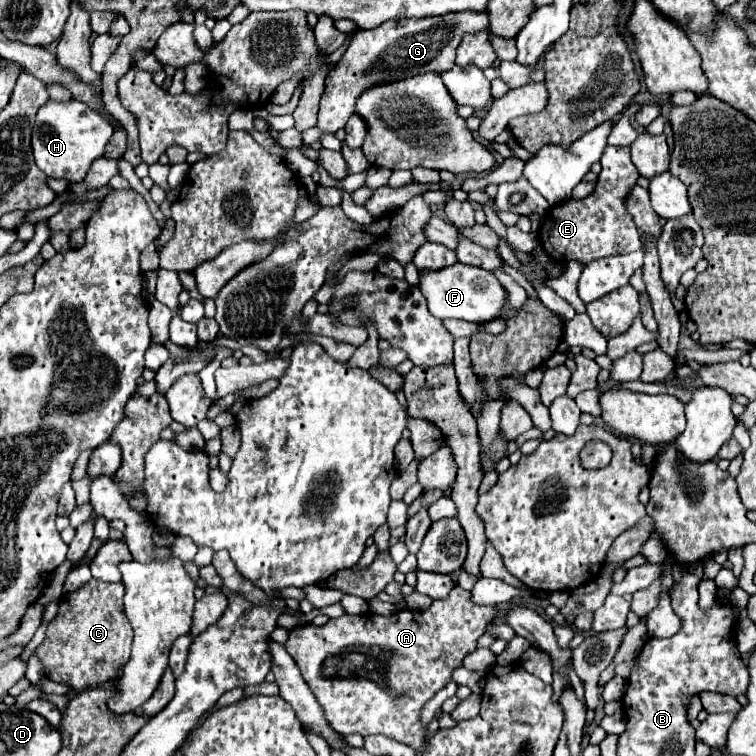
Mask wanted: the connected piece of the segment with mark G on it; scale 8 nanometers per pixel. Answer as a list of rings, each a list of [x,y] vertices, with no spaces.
[[[488,10],[474,12],[450,12],[444,16],[420,18],[420,20],[388,20],[374,30],[356,30],[348,50],[336,68],[328,74],[326,90],[320,100],[318,110],[318,130],[334,134],[344,128],[348,118],[354,114],[356,96],[364,92],[366,86],[400,80],[404,76],[416,76],[420,72],[446,72],[454,66],[456,48],[460,38],[468,32],[484,32],[490,30]]]

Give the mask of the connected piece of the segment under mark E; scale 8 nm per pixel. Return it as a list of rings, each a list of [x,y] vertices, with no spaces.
[[[606,146],[600,164],[602,169],[598,174],[598,186],[588,198],[568,200],[546,214],[542,222],[540,244],[552,260],[580,260],[588,264],[596,258],[628,254],[642,248],[638,228],[624,208],[624,196],[628,196],[628,188],[632,188],[632,184],[638,180],[638,170],[630,160],[630,148]]]

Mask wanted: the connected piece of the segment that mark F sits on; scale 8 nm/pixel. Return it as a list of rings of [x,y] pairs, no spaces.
[[[456,262],[440,270],[420,270],[420,292],[428,300],[430,314],[440,320],[458,318],[484,324],[498,318],[504,302],[504,290],[492,272],[462,262]]]

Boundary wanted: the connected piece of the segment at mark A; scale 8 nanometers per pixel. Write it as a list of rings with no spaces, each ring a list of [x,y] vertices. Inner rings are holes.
[[[456,586],[448,598],[434,600],[424,612],[398,610],[390,616],[368,612],[366,616],[344,614],[328,620],[324,626],[304,624],[290,632],[284,644],[286,652],[300,668],[304,682],[310,686],[318,704],[324,708],[324,716],[330,726],[340,734],[386,734],[400,740],[414,750],[424,746],[426,728],[420,724],[420,708],[440,688],[450,682],[452,670],[462,666],[462,658],[476,648],[476,638],[484,634],[484,628],[494,618],[494,606],[476,606],[470,602],[470,592]]]

